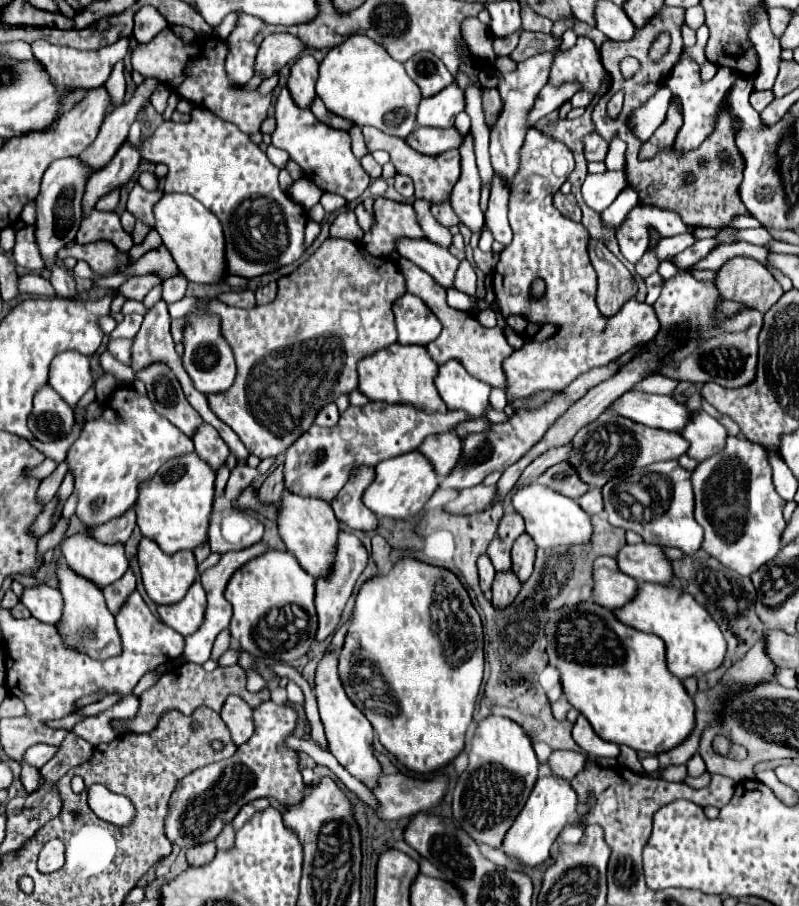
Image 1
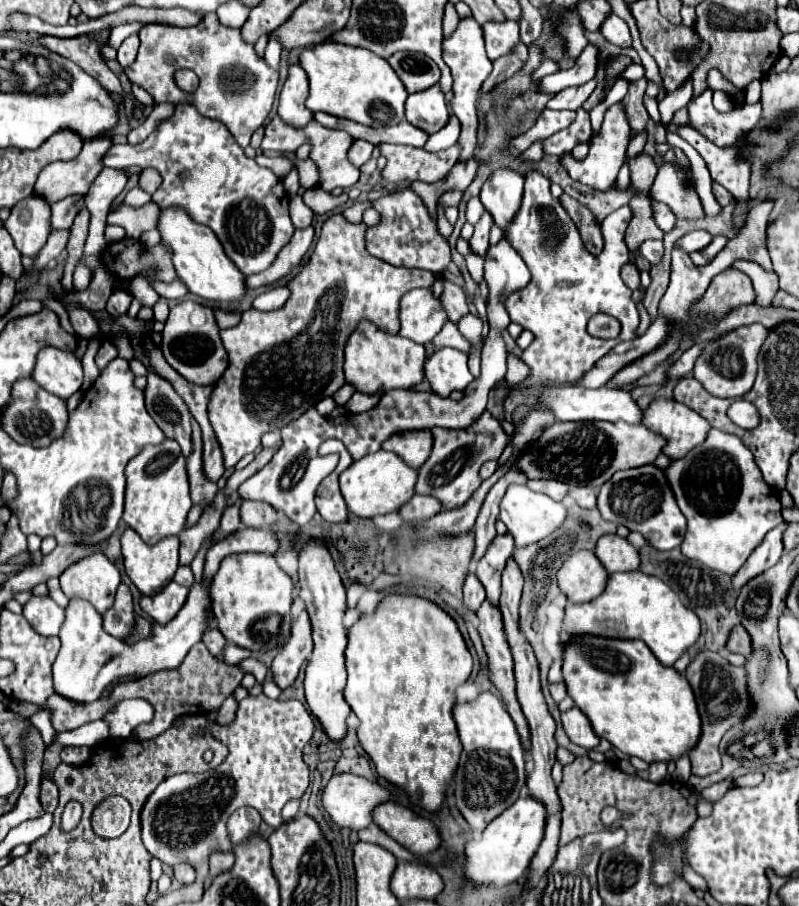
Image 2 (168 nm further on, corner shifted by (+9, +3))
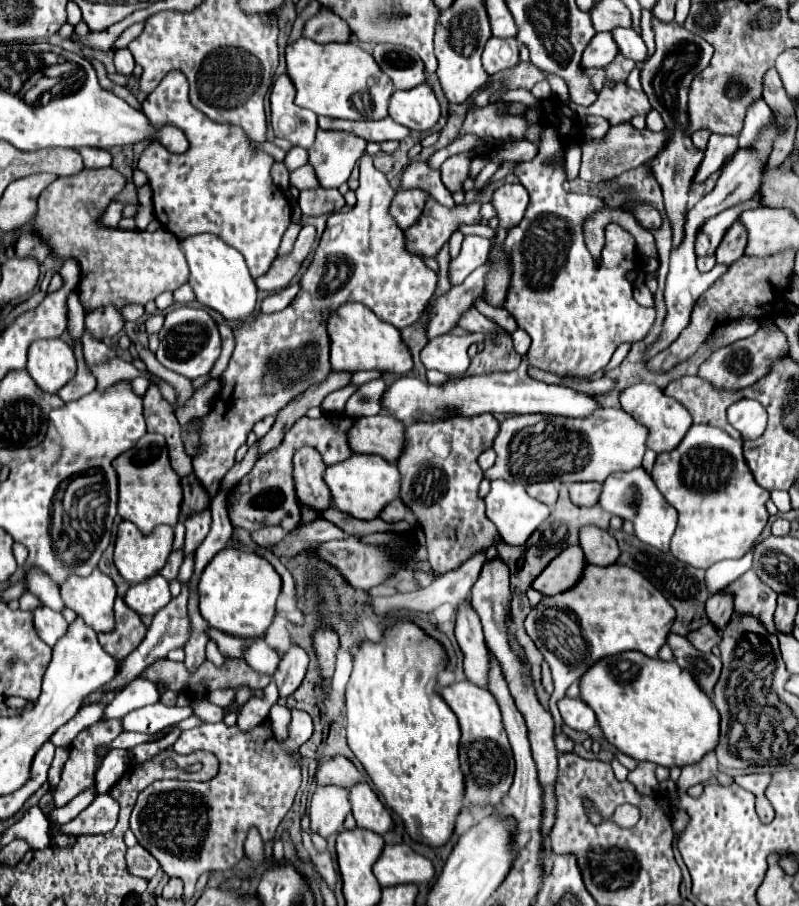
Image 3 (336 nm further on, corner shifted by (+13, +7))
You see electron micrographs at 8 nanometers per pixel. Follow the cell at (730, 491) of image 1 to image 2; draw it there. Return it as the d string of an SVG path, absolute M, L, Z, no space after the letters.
M710 429L704 443L688 451L682 459L672 461L664 469L664 475L668 479L668 485L676 497L680 511L688 519L686 537L680 545L682 555L688 559L700 561L710 569L722 571L726 575L734 575L746 563L750 553L762 543L766 531L782 523L782 515L780 515L782 505L780 505L778 493L774 493L774 489L770 489L762 481L762 473L754 463L750 449L746 449L746 445L730 433L722 433L720 429Z

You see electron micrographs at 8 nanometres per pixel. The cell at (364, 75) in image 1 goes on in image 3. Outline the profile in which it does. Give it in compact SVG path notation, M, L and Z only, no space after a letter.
M300 37L286 47L286 73L296 87L296 105L334 119L382 119L396 91L390 77L382 73L374 57L356 43L320 45Z

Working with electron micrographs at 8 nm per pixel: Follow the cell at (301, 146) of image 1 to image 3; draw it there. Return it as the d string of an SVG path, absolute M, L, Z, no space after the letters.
M318 129L316 141L308 151L308 161L316 169L320 187L338 189L342 183L346 183L364 147L366 141L354 133Z

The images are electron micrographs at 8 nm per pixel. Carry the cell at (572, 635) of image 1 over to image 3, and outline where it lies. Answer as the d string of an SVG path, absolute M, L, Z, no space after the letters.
M638 651L604 657L580 677L580 699L596 713L606 741L636 761L690 765L718 743L718 709L676 661L650 659Z

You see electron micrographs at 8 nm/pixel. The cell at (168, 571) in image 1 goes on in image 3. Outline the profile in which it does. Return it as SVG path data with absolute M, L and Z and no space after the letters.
M122 521L118 525L118 537L116 537L116 549L114 549L114 565L130 585L142 583L144 579L152 577L154 573L158 573L166 565L166 559L168 559L168 555L172 551L172 541L174 541L174 529L168 527L168 525L160 525L152 533L144 535L130 521Z

